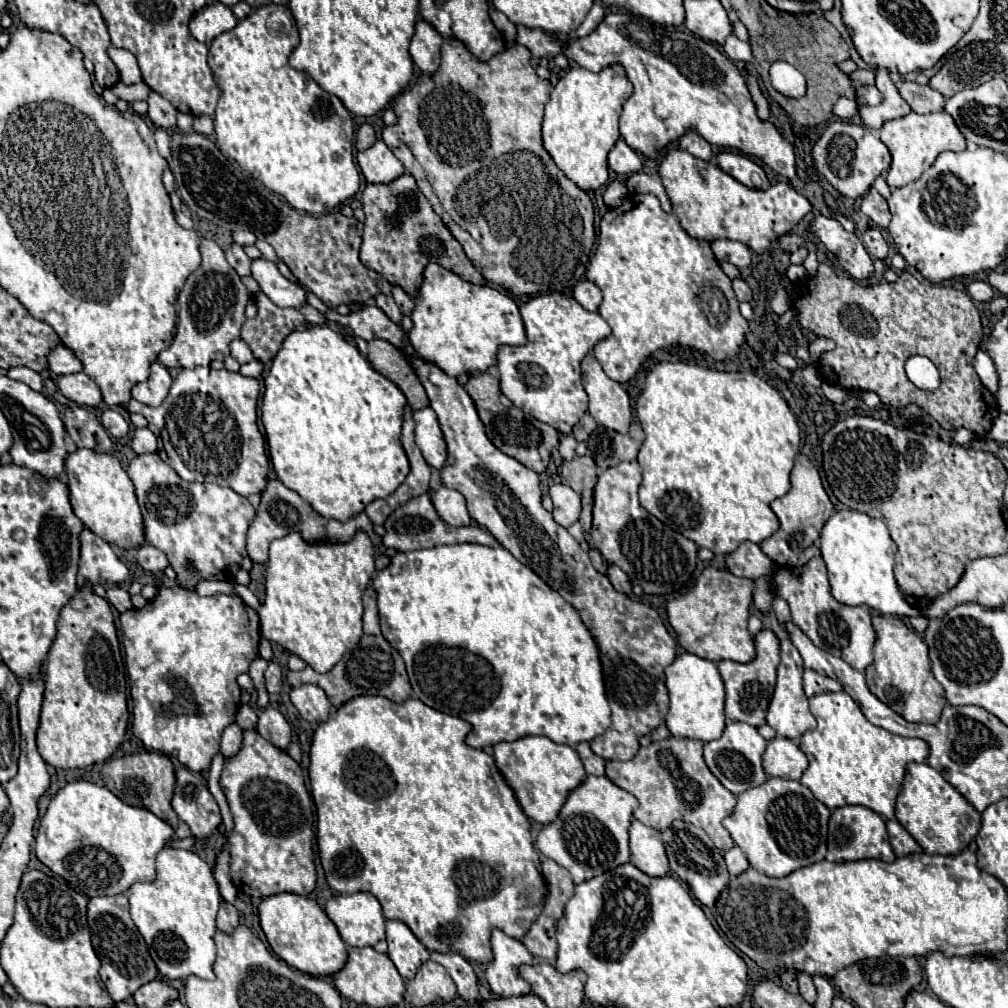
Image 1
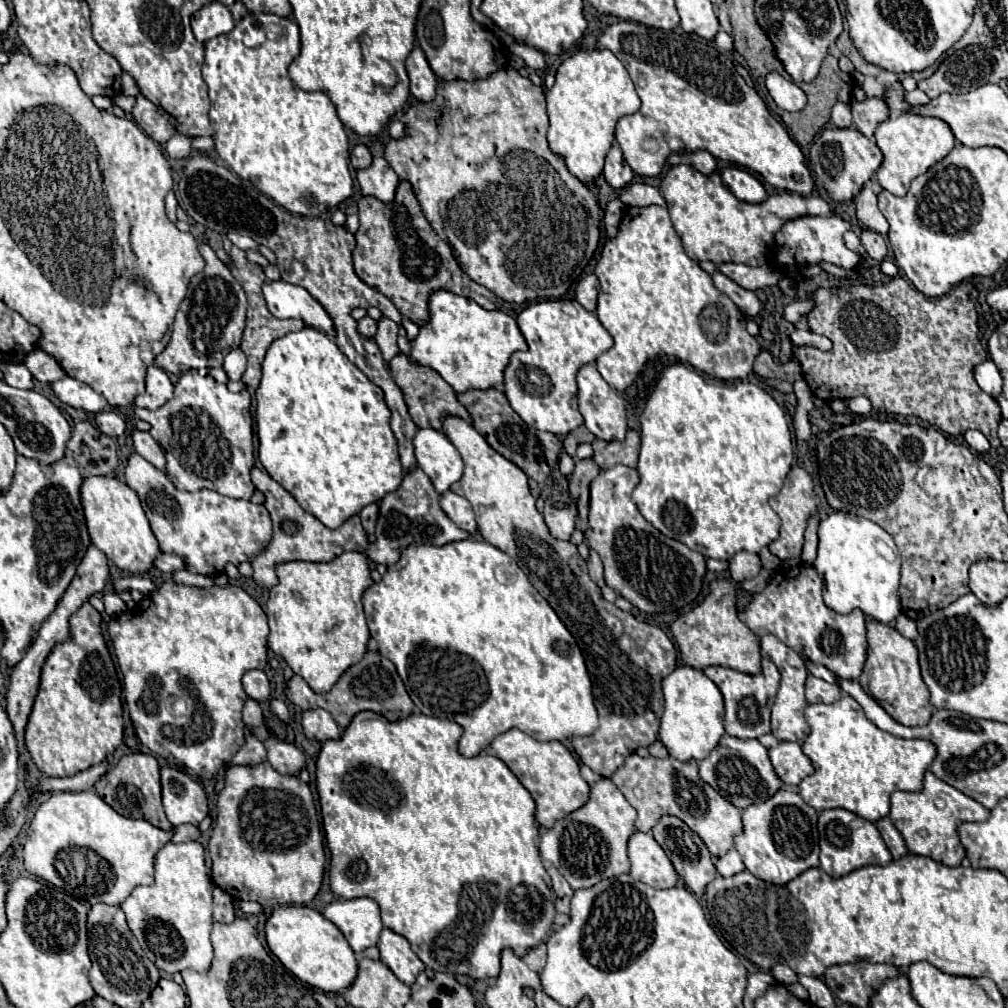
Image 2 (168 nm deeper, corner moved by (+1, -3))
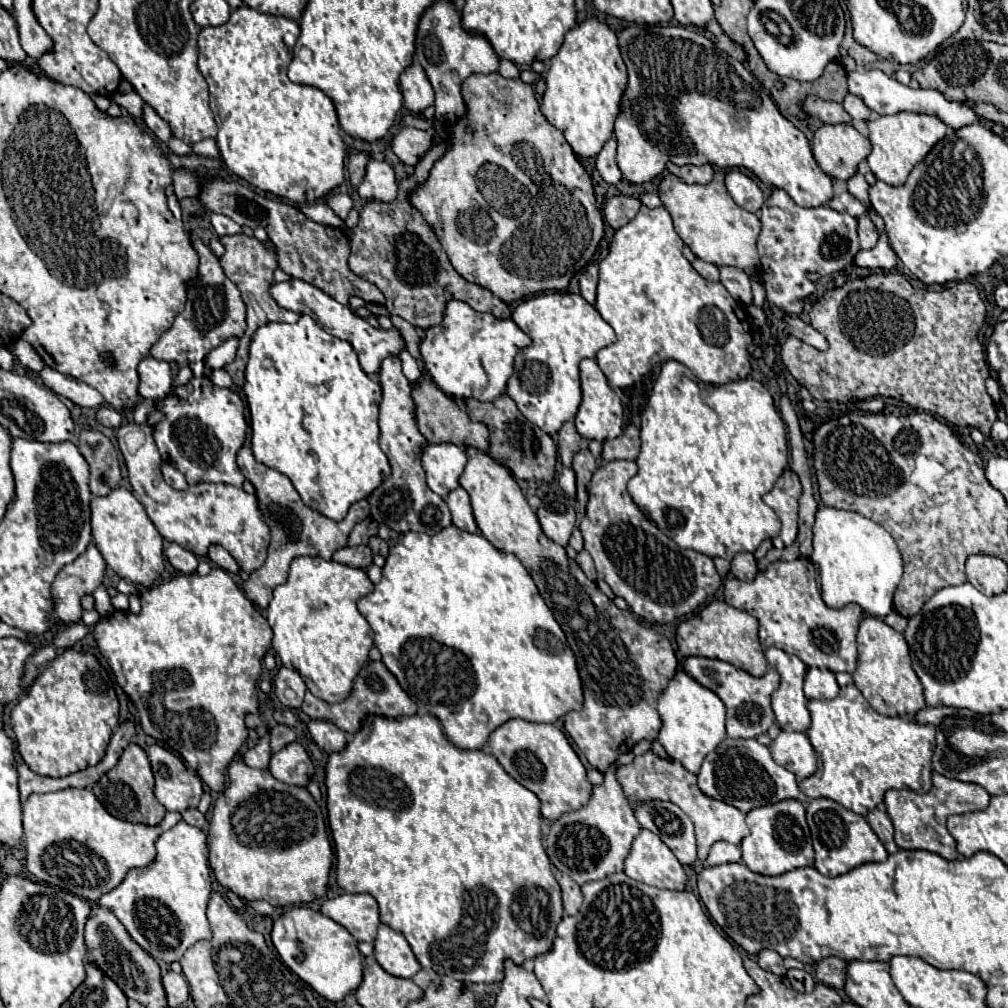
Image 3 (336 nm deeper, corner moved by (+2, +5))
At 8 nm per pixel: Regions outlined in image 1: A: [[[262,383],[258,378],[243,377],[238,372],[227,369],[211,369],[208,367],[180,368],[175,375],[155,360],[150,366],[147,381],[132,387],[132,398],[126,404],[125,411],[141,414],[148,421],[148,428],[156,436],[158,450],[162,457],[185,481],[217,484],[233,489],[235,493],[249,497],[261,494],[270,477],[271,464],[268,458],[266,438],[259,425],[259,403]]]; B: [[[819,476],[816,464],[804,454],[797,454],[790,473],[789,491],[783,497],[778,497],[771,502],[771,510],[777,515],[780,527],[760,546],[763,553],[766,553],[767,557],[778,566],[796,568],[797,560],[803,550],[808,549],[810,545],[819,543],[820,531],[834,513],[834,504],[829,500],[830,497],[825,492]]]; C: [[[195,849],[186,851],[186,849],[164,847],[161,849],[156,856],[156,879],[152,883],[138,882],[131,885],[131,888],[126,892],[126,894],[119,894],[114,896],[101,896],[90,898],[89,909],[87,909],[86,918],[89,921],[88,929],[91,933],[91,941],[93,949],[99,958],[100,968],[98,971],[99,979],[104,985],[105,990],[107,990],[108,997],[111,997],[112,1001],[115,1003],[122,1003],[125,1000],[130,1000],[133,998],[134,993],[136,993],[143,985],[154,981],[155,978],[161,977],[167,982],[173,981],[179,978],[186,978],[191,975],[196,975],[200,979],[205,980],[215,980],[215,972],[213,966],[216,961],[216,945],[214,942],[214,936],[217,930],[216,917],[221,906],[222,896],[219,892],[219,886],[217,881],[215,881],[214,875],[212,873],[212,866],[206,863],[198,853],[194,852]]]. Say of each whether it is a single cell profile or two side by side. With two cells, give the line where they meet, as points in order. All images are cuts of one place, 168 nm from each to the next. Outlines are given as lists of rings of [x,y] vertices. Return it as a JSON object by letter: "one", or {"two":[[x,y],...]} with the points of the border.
{"A":{"two":[[173,375],[167,394],[157,406],[148,406],[135,398],[131,398]]},"B":"one","C":{"two":[[126,894],[130,918],[142,936],[148,954],[159,976]]}}

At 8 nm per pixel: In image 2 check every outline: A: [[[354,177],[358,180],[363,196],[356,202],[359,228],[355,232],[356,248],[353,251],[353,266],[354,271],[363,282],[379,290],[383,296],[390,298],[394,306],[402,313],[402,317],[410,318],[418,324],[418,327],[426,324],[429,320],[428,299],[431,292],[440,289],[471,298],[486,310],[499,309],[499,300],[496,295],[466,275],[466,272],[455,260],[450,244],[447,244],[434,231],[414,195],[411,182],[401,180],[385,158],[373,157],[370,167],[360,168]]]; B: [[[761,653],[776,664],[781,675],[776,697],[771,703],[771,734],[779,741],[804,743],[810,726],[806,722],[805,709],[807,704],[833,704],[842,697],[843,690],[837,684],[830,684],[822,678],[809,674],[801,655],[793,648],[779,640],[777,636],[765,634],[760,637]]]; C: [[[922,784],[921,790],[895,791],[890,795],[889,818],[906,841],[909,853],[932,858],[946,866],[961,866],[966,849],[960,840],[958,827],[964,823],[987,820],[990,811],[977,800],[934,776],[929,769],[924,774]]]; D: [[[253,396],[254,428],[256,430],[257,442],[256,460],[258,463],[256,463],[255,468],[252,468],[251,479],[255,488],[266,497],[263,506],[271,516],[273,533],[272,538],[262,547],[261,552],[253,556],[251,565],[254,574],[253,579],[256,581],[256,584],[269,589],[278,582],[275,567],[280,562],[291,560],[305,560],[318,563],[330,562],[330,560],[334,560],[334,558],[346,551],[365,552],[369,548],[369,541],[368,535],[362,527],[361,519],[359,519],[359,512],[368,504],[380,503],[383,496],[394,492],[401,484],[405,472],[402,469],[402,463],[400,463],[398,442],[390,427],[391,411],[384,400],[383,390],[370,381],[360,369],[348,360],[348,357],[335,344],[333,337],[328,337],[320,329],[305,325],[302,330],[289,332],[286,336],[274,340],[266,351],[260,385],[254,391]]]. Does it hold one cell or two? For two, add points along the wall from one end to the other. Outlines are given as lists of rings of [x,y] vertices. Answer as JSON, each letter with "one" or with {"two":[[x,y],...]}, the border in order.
{"A":{"two":[[401,180],[396,186],[394,197],[389,201],[383,201],[374,195],[363,195]]},"B":{"two":[[809,674],[804,681],[804,697],[809,702]]},"C":"one","D":{"two":[[257,463],[307,511],[315,515],[327,527],[335,528],[350,516],[358,515]]}}

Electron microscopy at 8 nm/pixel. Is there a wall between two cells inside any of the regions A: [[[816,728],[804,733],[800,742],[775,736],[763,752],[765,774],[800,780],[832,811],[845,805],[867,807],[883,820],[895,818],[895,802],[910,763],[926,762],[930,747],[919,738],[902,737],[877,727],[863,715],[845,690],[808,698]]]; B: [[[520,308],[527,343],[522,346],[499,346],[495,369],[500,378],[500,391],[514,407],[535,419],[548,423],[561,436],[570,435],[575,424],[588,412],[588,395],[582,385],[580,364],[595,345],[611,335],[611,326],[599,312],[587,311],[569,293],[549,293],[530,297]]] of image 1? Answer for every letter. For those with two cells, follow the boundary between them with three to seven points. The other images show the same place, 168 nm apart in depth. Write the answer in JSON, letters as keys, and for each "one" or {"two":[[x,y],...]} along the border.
{"A":{"two":[[799,743],[808,761],[800,780]]},"B":"one"}

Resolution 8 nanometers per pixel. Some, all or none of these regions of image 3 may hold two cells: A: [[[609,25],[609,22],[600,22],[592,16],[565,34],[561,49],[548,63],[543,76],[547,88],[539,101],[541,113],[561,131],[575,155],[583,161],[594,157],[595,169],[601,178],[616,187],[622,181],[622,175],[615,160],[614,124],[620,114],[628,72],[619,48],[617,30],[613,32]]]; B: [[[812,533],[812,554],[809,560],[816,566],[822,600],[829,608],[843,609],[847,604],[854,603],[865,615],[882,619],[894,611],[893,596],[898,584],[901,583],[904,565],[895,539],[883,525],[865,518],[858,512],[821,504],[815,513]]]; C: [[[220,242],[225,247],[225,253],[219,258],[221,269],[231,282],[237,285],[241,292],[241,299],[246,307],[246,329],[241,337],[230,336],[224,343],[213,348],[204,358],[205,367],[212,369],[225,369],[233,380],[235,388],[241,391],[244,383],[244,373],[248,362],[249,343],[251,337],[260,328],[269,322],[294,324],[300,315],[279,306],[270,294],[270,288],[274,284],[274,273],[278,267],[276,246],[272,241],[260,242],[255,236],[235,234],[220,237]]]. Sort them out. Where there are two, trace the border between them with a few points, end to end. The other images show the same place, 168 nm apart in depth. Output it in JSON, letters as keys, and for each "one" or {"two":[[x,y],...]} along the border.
{"A":{"two":[[613,135],[602,144],[600,150],[593,156]]},"B":"one","C":{"two":[[238,337],[235,356],[224,368]]}}

